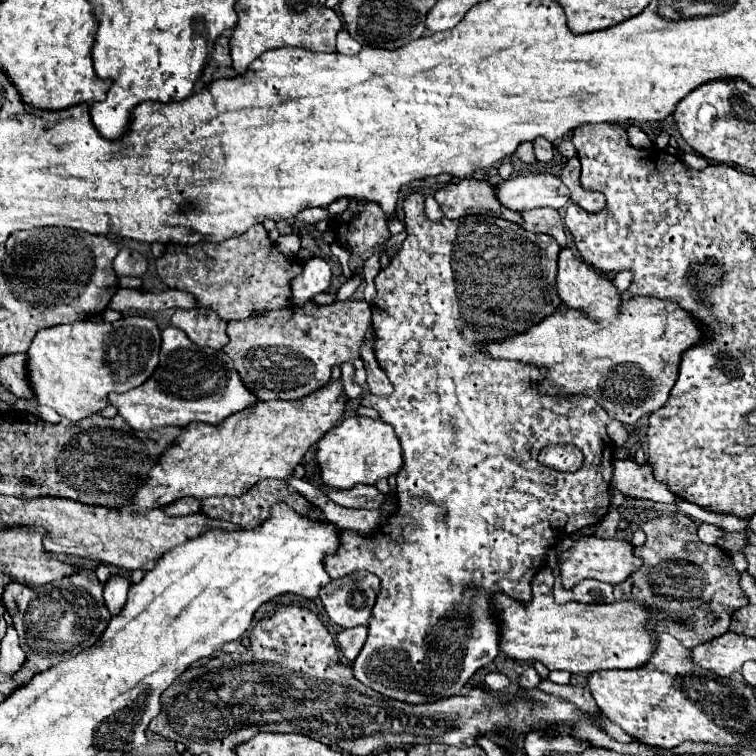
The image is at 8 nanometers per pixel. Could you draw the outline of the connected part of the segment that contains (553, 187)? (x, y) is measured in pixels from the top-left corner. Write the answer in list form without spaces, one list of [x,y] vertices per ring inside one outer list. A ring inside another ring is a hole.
[[[528,174],[502,180],[494,186],[496,198],[512,212],[524,212],[532,208],[564,208],[570,202],[570,192],[558,176],[552,174]]]

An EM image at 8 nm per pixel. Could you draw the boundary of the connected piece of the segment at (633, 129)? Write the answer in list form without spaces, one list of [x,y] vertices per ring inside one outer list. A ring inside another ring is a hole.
[[[627,126],[626,132],[628,134],[629,142],[634,147],[640,149],[650,149],[653,147],[653,142],[650,140],[649,136],[638,126]]]

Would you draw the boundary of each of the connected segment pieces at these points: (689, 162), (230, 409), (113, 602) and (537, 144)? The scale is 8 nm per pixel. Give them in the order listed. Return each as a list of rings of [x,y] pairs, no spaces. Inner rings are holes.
[[[694,152],[684,154],[684,156],[682,156],[682,162],[684,162],[688,168],[692,168],[692,170],[702,170],[704,166],[708,166],[708,160],[702,160],[702,156],[696,156]]]
[[[168,326],[162,332],[160,364],[152,378],[140,388],[112,396],[112,404],[120,410],[120,416],[136,430],[150,430],[160,426],[186,426],[194,420],[218,426],[228,416],[252,408],[258,398],[248,392],[236,372],[232,360],[224,350],[200,348],[176,326]]]
[[[110,576],[108,584],[104,586],[104,600],[112,616],[118,616],[126,604],[126,594],[128,594],[128,582],[122,576]]]
[[[544,138],[534,140],[534,154],[540,162],[552,162],[554,160],[554,144]]]

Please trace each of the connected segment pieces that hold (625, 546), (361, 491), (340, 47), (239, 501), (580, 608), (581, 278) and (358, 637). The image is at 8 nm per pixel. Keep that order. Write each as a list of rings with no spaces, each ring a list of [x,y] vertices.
[[[586,536],[586,538],[580,538],[572,550],[560,556],[560,578],[564,582],[564,588],[568,590],[586,578],[594,578],[616,586],[624,582],[630,574],[634,574],[640,566],[642,566],[642,560],[634,554],[634,546],[628,540],[618,540],[618,538],[602,540],[596,536]]]
[[[360,484],[360,488],[352,488],[348,492],[340,492],[340,490],[330,488],[330,490],[324,490],[324,494],[332,502],[336,502],[344,508],[380,508],[382,502],[386,500],[386,496],[376,490],[376,486],[368,488],[366,484]]]
[[[346,28],[338,32],[336,40],[338,40],[338,42],[336,42],[336,52],[340,52],[340,54],[354,56],[354,54],[358,54],[358,52],[362,50],[362,44],[358,44],[358,42],[348,34],[348,30],[346,30]]]
[[[262,480],[240,498],[206,498],[202,512],[210,518],[226,520],[236,528],[258,528],[270,518],[270,508],[278,502],[294,506],[298,492],[278,480]]]
[[[546,566],[538,572],[532,582],[532,602],[522,606],[504,594],[496,594],[494,606],[502,612],[502,632],[500,650],[518,660],[540,660],[548,670],[568,670],[572,674],[592,674],[598,670],[632,670],[644,666],[658,644],[658,632],[648,628],[648,622],[658,618],[666,620],[668,614],[662,610],[652,610],[640,602],[612,602],[612,604],[562,604],[558,606],[552,596],[554,574]]]
[[[564,248],[560,252],[560,260],[558,260],[558,278],[556,278],[556,290],[558,296],[562,300],[562,304],[566,308],[576,308],[586,312],[592,318],[614,318],[620,312],[620,304],[622,304],[622,294],[620,290],[614,286],[612,278],[608,278],[604,272],[598,272],[594,266],[590,266],[588,262],[584,262],[582,258],[574,256],[570,248]]]
[[[352,628],[352,630],[338,632],[336,640],[338,640],[338,646],[348,662],[356,660],[358,652],[362,650],[362,646],[366,642],[366,634],[368,634],[368,628]]]

